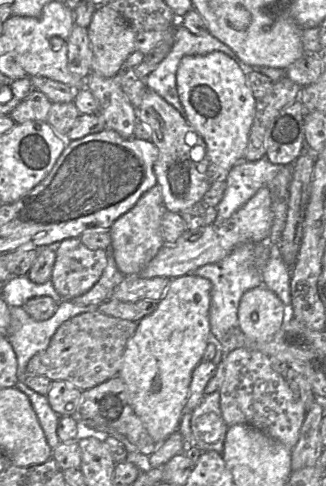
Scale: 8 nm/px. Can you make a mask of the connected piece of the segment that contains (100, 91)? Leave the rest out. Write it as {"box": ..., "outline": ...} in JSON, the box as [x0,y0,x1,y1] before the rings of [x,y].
{"box":[86,69,138,138],"outline":[[[125,69],[113,77],[104,77],[90,72],[86,77],[86,87],[99,103],[98,114],[103,117],[107,129],[112,129],[124,138],[133,136],[138,120],[138,110],[129,101],[121,83]]]}

